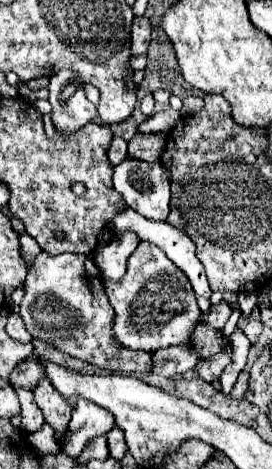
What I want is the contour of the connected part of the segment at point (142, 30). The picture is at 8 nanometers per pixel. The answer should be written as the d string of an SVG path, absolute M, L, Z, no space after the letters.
M146 16L142 18L134 18L134 26L132 26L132 54L140 56L148 52L152 40L152 24Z

